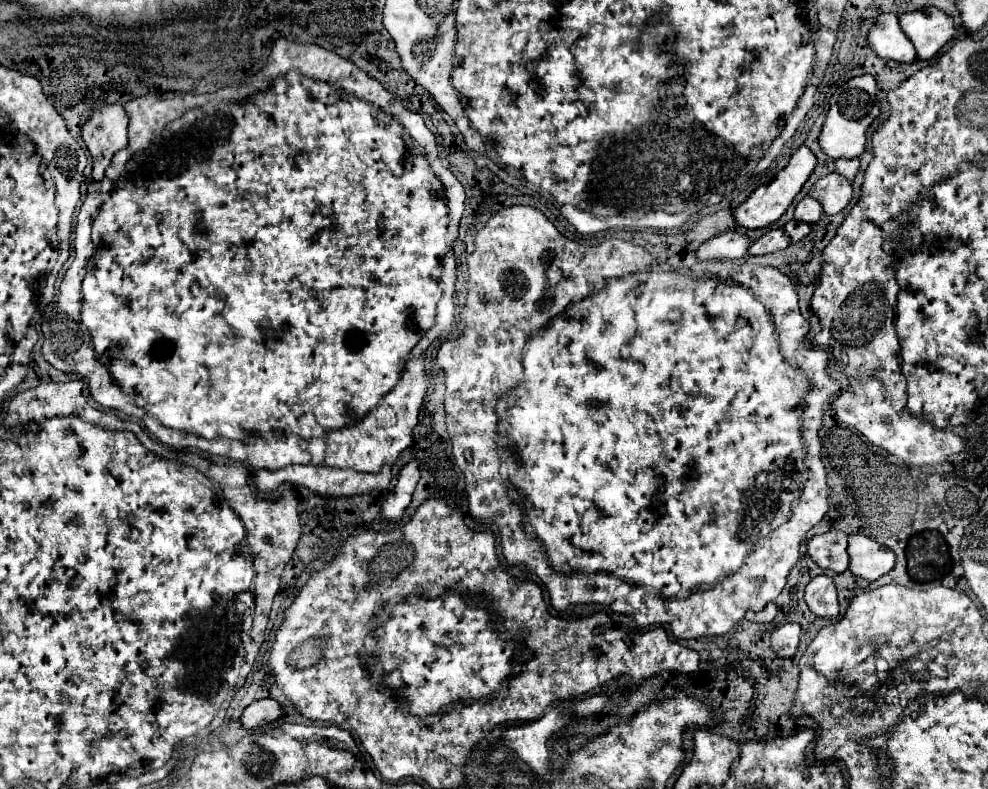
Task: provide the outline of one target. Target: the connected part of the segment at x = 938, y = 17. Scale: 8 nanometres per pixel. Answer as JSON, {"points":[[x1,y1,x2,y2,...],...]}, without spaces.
{"points":[[924,8,922,12,900,14,900,26,912,40,920,60,930,60,938,50,956,36,956,24,952,16,938,8]]}

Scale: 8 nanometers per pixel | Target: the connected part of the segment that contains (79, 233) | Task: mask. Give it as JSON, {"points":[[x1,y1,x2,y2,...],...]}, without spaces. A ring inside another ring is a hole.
{"points":[[278,38,274,42,268,64,250,80,250,84,246,88,238,88,236,92,240,92,240,94,246,92,246,96,248,94,256,94,256,96,250,100,244,100,242,104,228,102,228,110,208,110,208,104,202,104,202,106,196,106,186,112,188,106,184,102,184,96,160,100,154,94,148,94,148,96,142,96,142,98,136,98,136,100,124,104,124,110,130,118,130,126,128,126,128,140,130,142,124,150,116,152,112,158,112,164,106,174,106,180,110,180,110,188,116,184,116,176,120,176,120,172,124,172,126,162,130,158,134,158,136,154,140,154,142,150,144,152,138,158,134,158,130,172,126,172,126,176,120,180,120,184,112,190,112,196,110,196,110,192,102,192,102,190,90,190,86,194,86,200,80,206,78,222,76,222,76,230,74,230,74,252,76,252,74,262,62,278,58,300,44,314,42,324,40,324,42,336,44,336,42,354,56,370,80,374,82,378,86,378,88,386,90,386,90,394,100,406,140,416,150,434,154,434,160,442,170,444,178,450,198,448,198,450,204,450,210,454,222,454,222,456,246,460,252,468,266,468,266,470,280,470,290,464,312,464,312,466,330,466,330,468,352,468,356,472,378,472,384,462,394,464,398,454,412,444,412,430,418,422,418,410,422,406,422,400,424,400,426,388,428,388,426,380,424,380,422,356,424,356,426,348,432,344,432,340,436,340,442,334,436,328,432,328,436,304,442,296,442,290,438,286,440,284,438,282,440,280,440,266,442,266,440,262,448,250,448,245,453,247,454,240,458,236,456,232,458,232,459,222,464,213,466,199,464,188,458,182,458,178,448,168,444,168,440,164,438,150,436,150,436,138,426,128,424,118,420,114,406,110,394,94,390,94,386,88,382,88,382,84,378,80,370,78,364,70,360,70,352,62,348,62,348,60,340,58,338,54,328,52,316,44,294,44,284,38],[338,88,346,90,348,94,356,94,358,100,352,96,350,96,350,100,346,100,344,92,340,92],[120,388,128,396,132,396,138,406,142,406,146,412,152,412,164,426,156,418,148,416,146,412,140,412,140,408,130,406,128,396],[258,430,266,430,266,432,268,430,284,430,284,432,294,432,294,434,286,434,282,438,270,436,266,440,260,434,248,436,250,440,244,438,244,432,250,434,250,432,258,432]]}

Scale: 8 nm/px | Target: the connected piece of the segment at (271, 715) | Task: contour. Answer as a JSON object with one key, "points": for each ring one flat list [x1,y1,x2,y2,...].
{"points":[[264,698,264,700,252,702,244,710,240,722,246,728,258,728,258,726,264,726,264,724,270,724,270,722,278,720,280,716,282,716,282,706,274,698]]}

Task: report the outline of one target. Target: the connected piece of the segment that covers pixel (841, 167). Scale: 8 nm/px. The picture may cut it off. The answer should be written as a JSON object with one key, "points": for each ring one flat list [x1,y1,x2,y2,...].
{"points":[[854,158,854,160,836,160,836,172,842,174,844,178,848,178,848,180,854,180,856,172,858,172,858,158]]}

